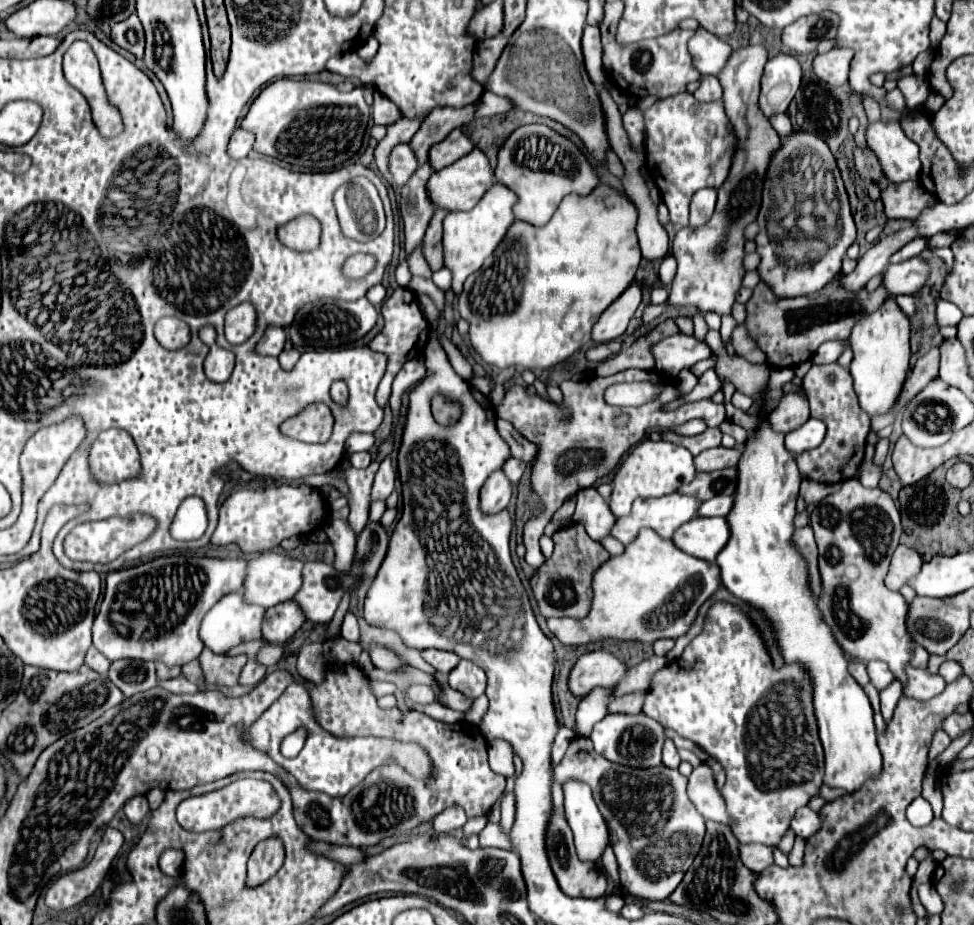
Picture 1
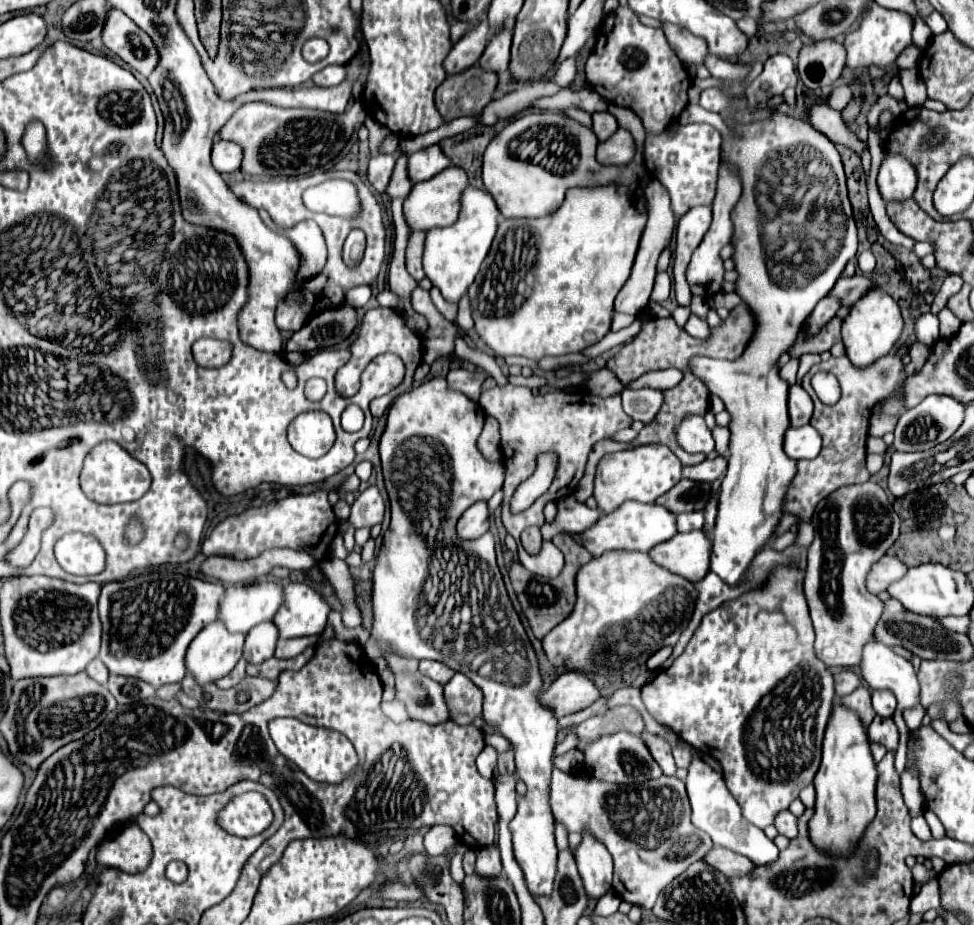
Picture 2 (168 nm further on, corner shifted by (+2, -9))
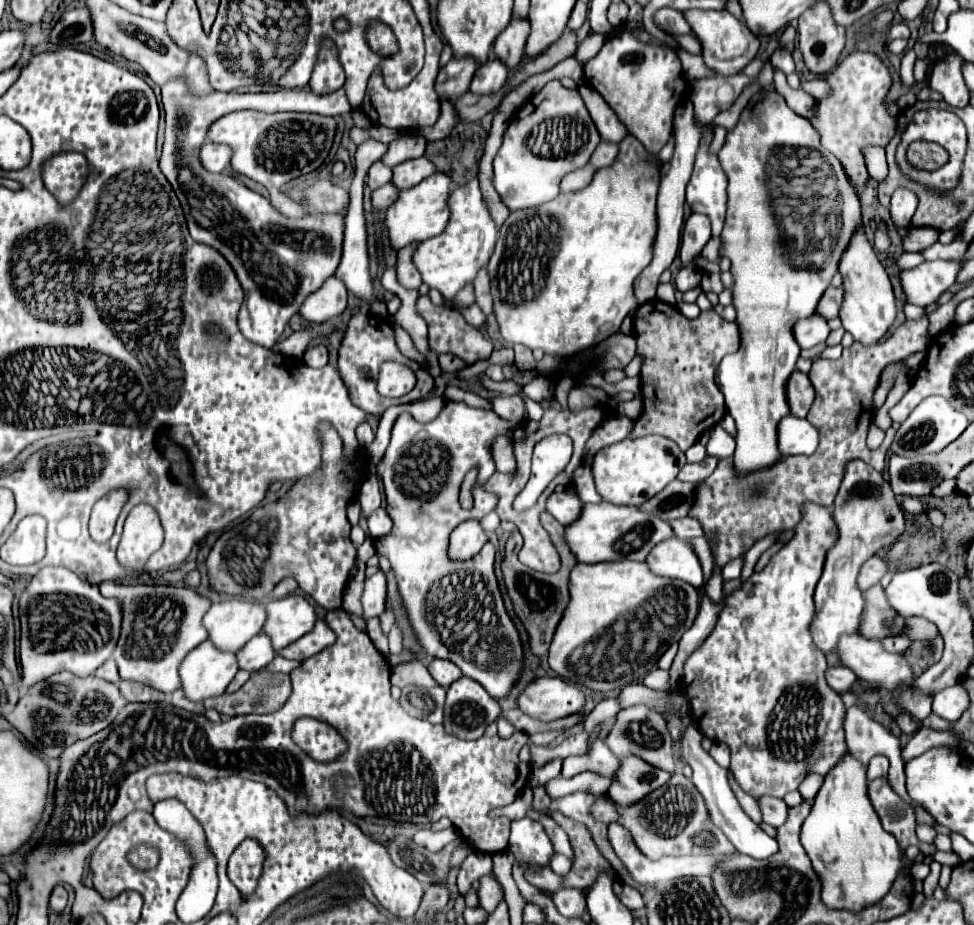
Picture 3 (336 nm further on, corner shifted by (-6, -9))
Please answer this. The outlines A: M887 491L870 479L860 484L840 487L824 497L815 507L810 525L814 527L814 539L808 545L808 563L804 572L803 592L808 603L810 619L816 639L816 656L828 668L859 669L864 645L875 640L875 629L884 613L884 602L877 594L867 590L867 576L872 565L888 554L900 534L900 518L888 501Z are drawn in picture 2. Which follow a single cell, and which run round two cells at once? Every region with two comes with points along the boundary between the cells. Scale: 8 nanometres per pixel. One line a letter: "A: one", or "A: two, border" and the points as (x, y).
A: one

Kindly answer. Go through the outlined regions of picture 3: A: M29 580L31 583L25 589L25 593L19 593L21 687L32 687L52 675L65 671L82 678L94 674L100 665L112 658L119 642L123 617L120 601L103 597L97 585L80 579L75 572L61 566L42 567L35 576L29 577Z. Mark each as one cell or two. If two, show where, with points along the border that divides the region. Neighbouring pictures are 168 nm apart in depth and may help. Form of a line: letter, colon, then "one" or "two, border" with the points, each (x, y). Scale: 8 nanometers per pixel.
A: one

